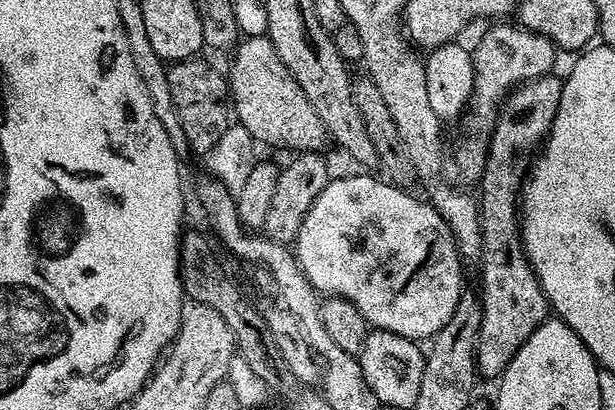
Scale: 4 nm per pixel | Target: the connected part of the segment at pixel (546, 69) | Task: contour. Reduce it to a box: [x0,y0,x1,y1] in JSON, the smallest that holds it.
[454,21,556,184]

